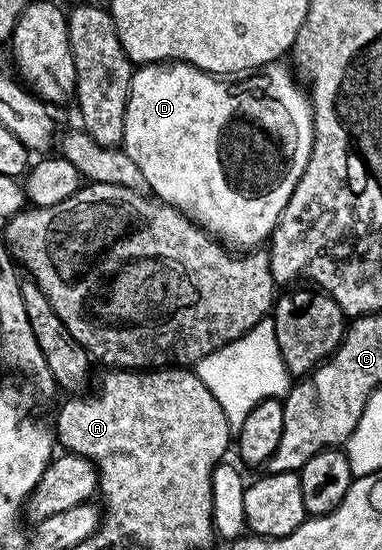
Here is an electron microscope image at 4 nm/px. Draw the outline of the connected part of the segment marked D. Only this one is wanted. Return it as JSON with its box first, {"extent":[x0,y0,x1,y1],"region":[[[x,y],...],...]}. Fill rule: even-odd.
{"extent":[121,61,315,253],"region":[[[171,61],[166,65],[143,65],[131,76],[131,92],[127,98],[129,110],[125,113],[127,124],[125,125],[125,133],[121,144],[122,150],[126,151],[129,157],[133,157],[137,169],[141,169],[150,194],[154,198],[161,199],[168,203],[170,207],[182,211],[187,218],[192,219],[194,223],[198,223],[212,236],[218,237],[224,244],[230,245],[243,253],[262,248],[270,240],[271,234],[275,231],[275,226],[279,223],[281,213],[301,177],[301,173],[305,173],[305,165],[309,165],[309,157],[315,140],[315,114],[311,112],[311,101],[308,92],[304,88],[302,91],[295,84],[296,76],[293,74],[292,68],[290,66],[288,66],[289,68],[282,67],[283,65],[279,61],[268,63],[258,73],[247,73],[234,81],[211,75],[208,71],[199,71],[189,63],[178,61]],[[191,135],[203,135],[203,151],[191,151]]]}

